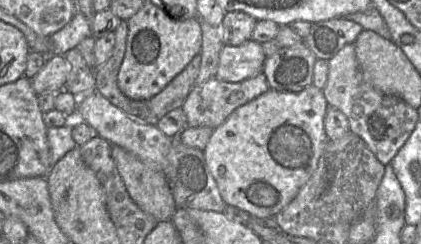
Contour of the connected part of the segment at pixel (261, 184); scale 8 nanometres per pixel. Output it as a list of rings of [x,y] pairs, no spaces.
[[[313,84],[300,92],[269,89],[238,107],[215,128],[203,154],[226,205],[235,206],[263,220],[274,218],[286,207],[316,170],[328,142],[324,127],[328,107],[323,91]]]

